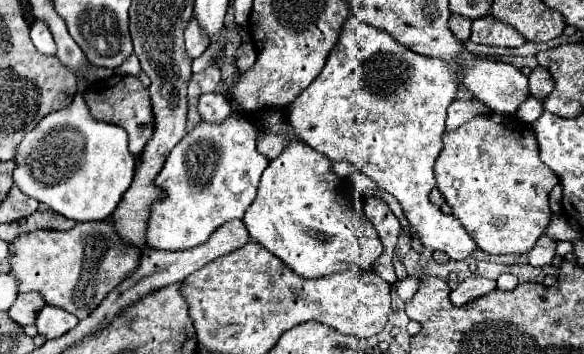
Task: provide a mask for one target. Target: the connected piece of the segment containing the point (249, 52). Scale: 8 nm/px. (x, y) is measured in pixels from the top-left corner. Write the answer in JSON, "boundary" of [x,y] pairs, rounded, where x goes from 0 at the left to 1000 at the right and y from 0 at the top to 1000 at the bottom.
{"boundary":[[[414,119],[414,130],[404,141],[401,175],[404,175],[404,198],[411,198],[411,203],[421,203],[428,186],[435,186],[435,175],[438,175],[435,130],[425,119]]]}

